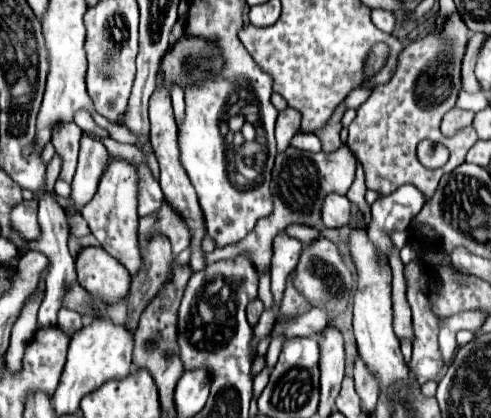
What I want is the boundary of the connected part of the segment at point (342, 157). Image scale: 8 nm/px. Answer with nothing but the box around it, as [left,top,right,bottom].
[206,144,356,274]

